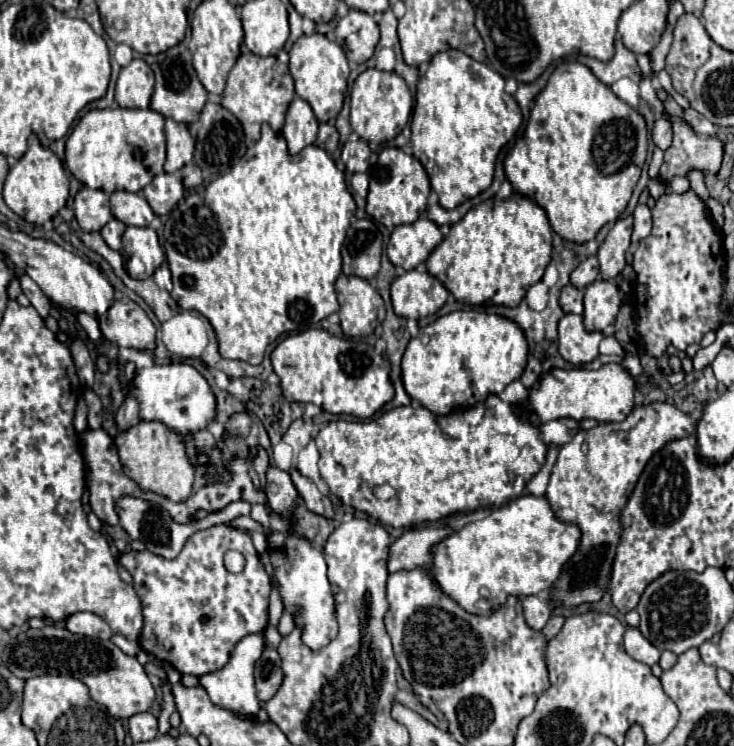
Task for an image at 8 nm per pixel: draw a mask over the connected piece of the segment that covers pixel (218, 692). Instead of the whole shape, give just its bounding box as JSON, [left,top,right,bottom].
[198,631,264,717]

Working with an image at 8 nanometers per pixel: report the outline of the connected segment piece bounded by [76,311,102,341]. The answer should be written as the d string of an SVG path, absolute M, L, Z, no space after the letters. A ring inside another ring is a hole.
M80 311L80 313L76 313L76 319L78 319L78 323L82 325L82 329L88 333L88 337L90 337L92 341L102 339L102 333L100 333L100 329L98 329L98 321L96 321L92 315Z

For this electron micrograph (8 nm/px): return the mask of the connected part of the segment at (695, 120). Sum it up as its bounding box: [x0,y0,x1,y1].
[684,109,716,135]

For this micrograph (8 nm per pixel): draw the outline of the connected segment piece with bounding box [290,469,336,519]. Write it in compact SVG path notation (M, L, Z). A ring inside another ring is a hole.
M292 469L290 475L292 475L292 481L294 481L300 497L304 499L306 507L316 515L322 515L326 519L334 519L336 511L334 511L334 505L332 505L330 497L322 495L322 491L312 481L308 481L304 475L300 475L296 469Z

